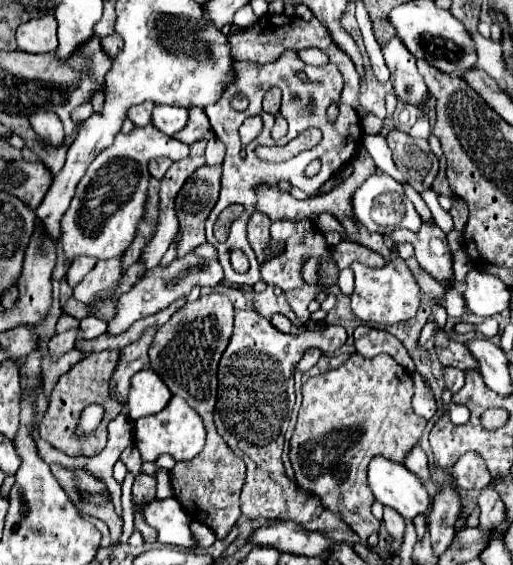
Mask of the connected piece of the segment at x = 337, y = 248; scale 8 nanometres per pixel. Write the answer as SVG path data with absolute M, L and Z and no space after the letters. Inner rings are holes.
M340 241L338 245L334 245L330 249L330 259L336 263L338 271L342 271L344 267L350 267L352 261L364 261L364 265L368 267L384 267L386 261L384 257L380 257L380 253L354 243L354 241Z

